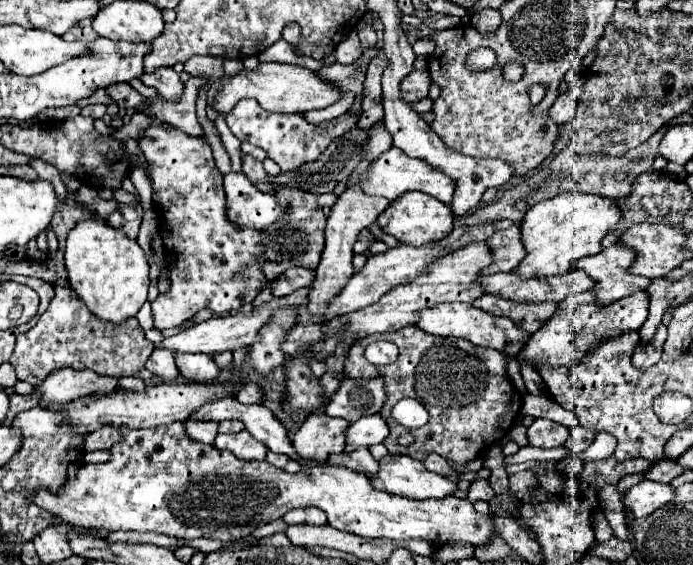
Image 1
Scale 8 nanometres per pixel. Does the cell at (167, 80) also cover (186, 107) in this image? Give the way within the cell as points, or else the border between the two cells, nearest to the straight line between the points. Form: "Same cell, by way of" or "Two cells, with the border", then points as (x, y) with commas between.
Two cells, with the border (158, 96), (160, 96), (164, 101), (167, 102), (179, 101), (182, 98), (182, 95), (184, 95), (185, 84)

